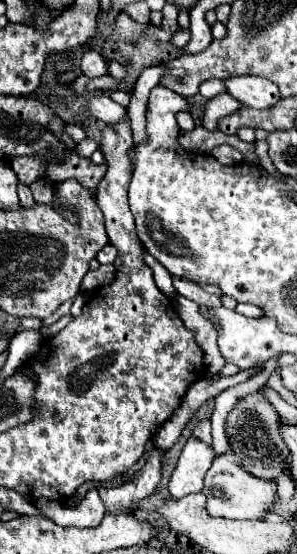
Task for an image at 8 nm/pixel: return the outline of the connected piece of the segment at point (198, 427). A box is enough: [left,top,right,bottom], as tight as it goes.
[193,420,213,448]

